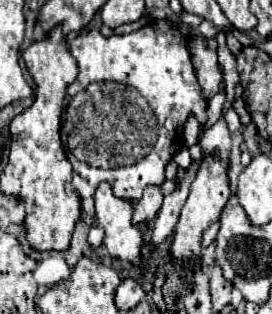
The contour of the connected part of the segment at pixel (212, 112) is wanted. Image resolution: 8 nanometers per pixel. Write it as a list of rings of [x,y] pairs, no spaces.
[[[219,91],[217,93],[217,99],[209,99],[209,107],[207,107],[207,123],[201,127],[201,131],[205,131],[207,127],[215,125],[219,119],[221,119],[221,113],[223,113],[223,105],[225,105],[225,91]]]

